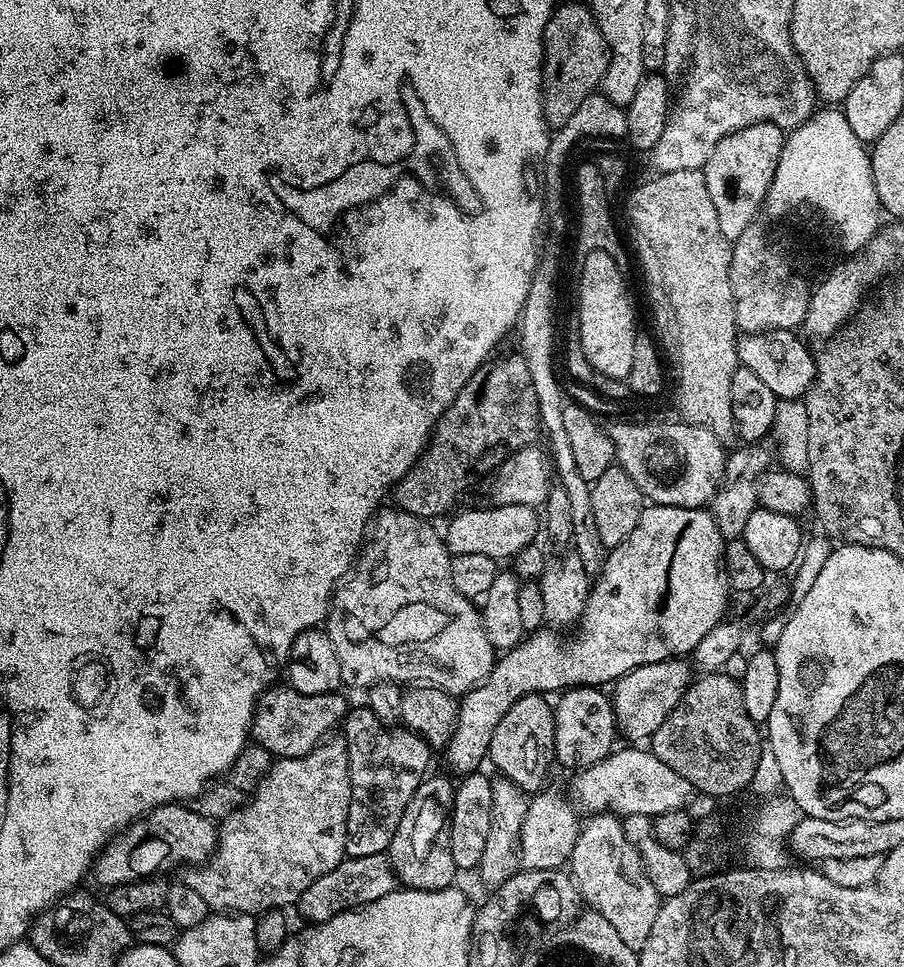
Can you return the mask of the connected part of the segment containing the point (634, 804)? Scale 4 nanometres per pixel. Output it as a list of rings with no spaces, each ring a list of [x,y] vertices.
[[[624,746],[621,752],[620,749],[614,750],[609,756],[602,758],[602,762],[589,768],[579,769],[573,776],[576,777],[572,780],[570,799],[573,805],[584,814],[599,814],[609,811],[619,814],[621,817],[630,814],[646,814],[655,818],[670,810],[687,809],[694,795],[692,784],[686,782],[686,778],[682,778],[682,774],[670,770],[670,766],[666,766],[666,762],[659,760],[651,750],[645,750],[640,746]]]

